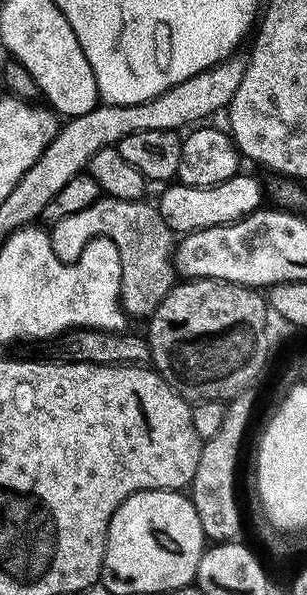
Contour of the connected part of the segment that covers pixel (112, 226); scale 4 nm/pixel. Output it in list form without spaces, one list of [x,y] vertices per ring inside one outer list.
[[[102,196],[83,212],[59,220],[51,230],[53,248],[61,262],[74,263],[92,238],[109,238],[118,248],[122,257],[122,284],[125,288],[138,286],[141,295],[138,298],[124,299],[126,315],[144,319],[171,292],[175,284],[175,266],[171,259],[175,254],[175,235],[163,220],[152,201],[127,200]]]

